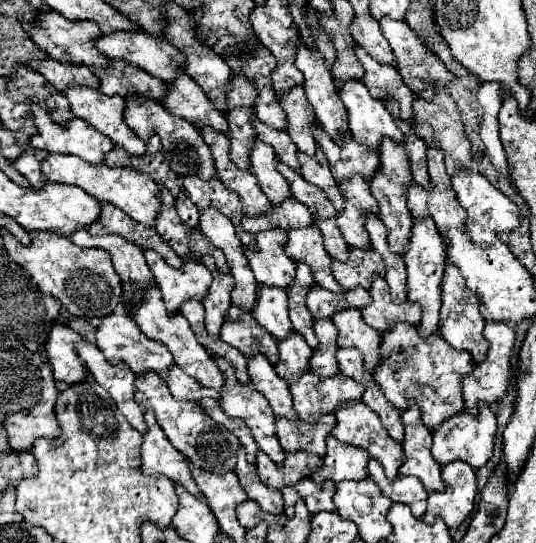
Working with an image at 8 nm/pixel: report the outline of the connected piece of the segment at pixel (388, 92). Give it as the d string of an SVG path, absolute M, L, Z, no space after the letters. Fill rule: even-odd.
M356 45L356 57L366 71L362 83L368 87L370 95L380 101L386 101L386 99L398 101L400 103L400 117L406 119L408 123L414 123L412 101L416 99L416 95L406 87L406 83L398 75L398 69L378 63L360 45Z

